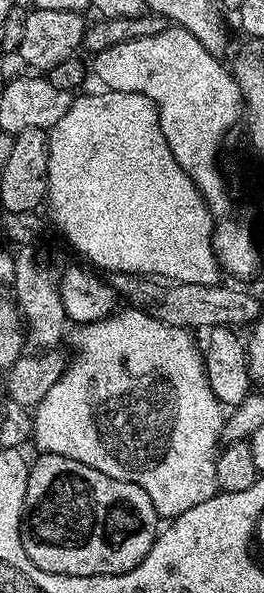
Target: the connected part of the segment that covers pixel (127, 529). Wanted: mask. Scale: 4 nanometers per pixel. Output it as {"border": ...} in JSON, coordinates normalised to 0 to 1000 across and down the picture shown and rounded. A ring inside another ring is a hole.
{"border":[[[227,767],[144,769],[148,776],[114,782],[110,818],[102,820],[102,836],[87,847],[87,872],[95,877],[95,894],[87,895],[87,917],[110,933],[110,939],[155,960],[186,966],[220,970],[455,970],[489,960],[504,960],[564,933],[564,926],[583,919],[587,911],[610,901],[610,872],[587,862],[580,845],[534,818],[492,815],[443,804],[413,804],[337,784],[307,784],[307,777],[277,777],[277,771],[231,771]]]}

